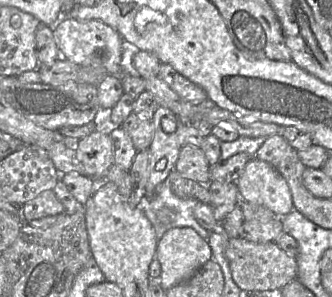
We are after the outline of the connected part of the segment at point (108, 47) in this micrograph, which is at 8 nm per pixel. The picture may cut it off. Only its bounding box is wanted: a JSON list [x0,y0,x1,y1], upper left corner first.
[53,17,126,74]

